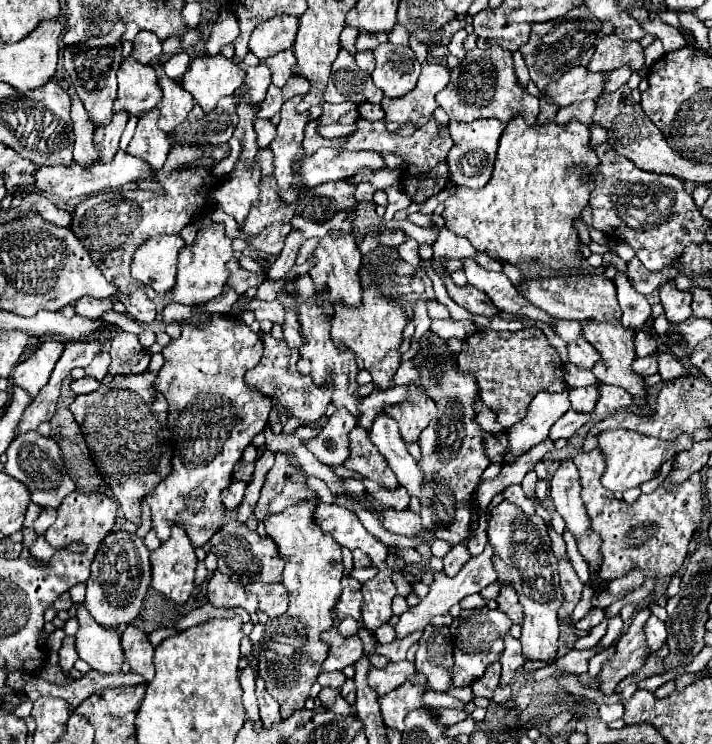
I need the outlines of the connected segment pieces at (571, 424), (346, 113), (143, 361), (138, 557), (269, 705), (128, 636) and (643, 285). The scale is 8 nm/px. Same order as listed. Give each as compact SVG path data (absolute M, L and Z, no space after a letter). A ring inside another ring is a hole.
M569 410L569 412L565 412L565 416L561 416L555 424L553 424L553 428L551 428L551 432L549 432L549 438L555 442L555 440L559 440L559 438L571 438L573 436L573 432L577 432L583 424L587 424L591 420L591 416L589 414L579 414L579 412L573 412L573 410Z
M353 102L345 104L323 104L323 114L319 116L319 124L351 124L359 118L357 106Z
M119 332L113 340L111 340L111 364L109 364L109 372L113 376L117 374L141 374L147 370L151 356L147 354L147 350L139 344L135 334L127 334L127 332Z
M117 530L111 532L109 538L111 546L101 544L101 548L97 548L97 556L93 558L91 576L87 580L85 608L99 624L107 628L119 628L121 624L129 624L139 614L141 602L151 582L151 564L149 564L149 548L137 534Z
M255 670L255 694L257 694L259 714L261 714L263 726L271 728L273 724L283 722L281 720L281 712L279 712L279 704L277 704L277 700L273 700L269 690L265 688L265 680L261 680L261 674L257 670Z
M127 626L121 634L121 646L131 666L131 672L143 676L145 682L151 682L155 676L155 668L153 668L155 648L149 644L147 634L135 626Z
M637 258L629 260L627 264L629 264L629 282L641 294L651 294L653 290L661 288L665 282L679 278L679 276L685 276L685 272L681 272L677 268L677 260L673 264L661 268L659 272L649 272L647 268L643 268L643 264Z

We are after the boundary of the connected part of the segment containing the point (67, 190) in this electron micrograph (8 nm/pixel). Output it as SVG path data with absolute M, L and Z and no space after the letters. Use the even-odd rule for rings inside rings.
M117 150L115 158L111 162L101 162L95 160L89 166L81 166L77 162L71 162L69 166L39 166L37 174L35 174L35 188L37 190L45 190L49 194L57 194L57 196L65 196L65 198L73 198L73 196L91 196L97 194L101 190L109 190L109 188L117 188L123 186L127 182L137 182L137 180L155 180L157 172L149 172L149 166L145 164L145 160L137 160L133 156L129 156L129 152Z

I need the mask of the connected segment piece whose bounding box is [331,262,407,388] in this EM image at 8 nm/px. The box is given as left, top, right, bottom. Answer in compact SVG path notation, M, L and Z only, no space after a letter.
M365 262L363 268L359 270L359 280L361 280L361 306L357 308L345 308L345 304L337 304L335 316L331 322L331 338L335 344L345 346L353 350L363 362L365 370L373 376L373 384L377 388L389 388L391 378L395 370L399 368L399 344L403 342L403 330L407 326L407 314L405 308L395 302L391 296L385 296L381 292L383 282L381 276L377 274L377 266L371 262Z

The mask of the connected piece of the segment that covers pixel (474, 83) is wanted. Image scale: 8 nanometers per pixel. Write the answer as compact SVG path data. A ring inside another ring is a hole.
M491 46L487 50L469 50L461 64L451 70L451 80L445 90L437 94L437 102L451 120L459 122L473 122L479 118L497 118L501 122L509 122L515 114L521 114L531 126L539 114L539 98L531 96L519 84L513 70L511 52L503 50L501 46Z

